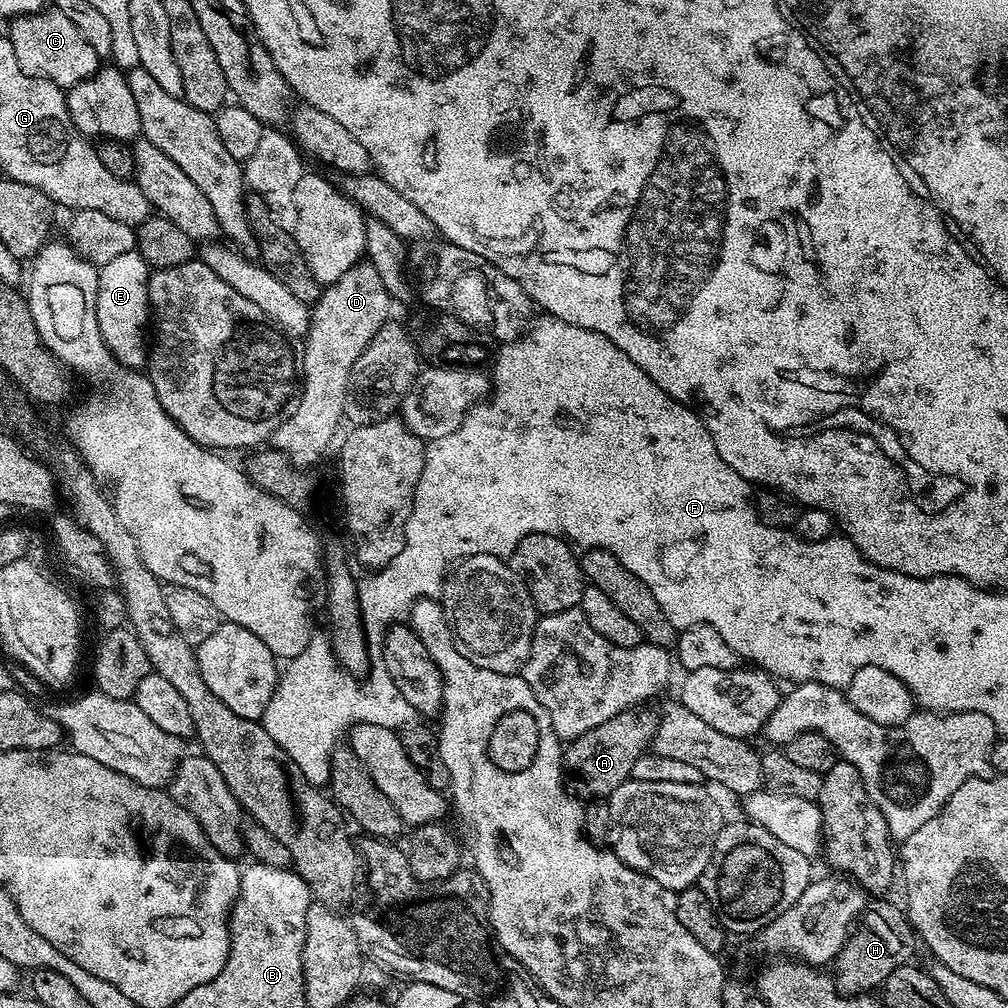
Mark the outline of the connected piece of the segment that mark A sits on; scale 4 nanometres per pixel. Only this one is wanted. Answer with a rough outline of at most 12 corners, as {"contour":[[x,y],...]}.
{"contour":[[657,709],[619,712],[565,745],[581,801],[607,799],[651,749]]}

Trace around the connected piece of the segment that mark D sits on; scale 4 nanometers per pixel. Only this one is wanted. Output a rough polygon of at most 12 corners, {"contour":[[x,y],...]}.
{"contour":[[361,262],[321,291],[298,410],[270,439],[297,468],[327,454],[350,370],[394,297]]}

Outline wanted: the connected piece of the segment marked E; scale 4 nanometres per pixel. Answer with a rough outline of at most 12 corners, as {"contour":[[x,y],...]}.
{"contour":[[133,250],[99,265],[96,317],[112,357],[147,365],[150,269]]}

